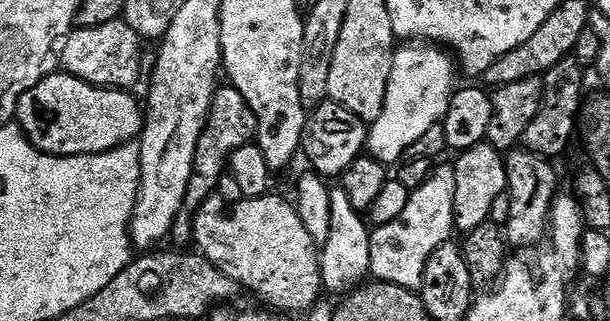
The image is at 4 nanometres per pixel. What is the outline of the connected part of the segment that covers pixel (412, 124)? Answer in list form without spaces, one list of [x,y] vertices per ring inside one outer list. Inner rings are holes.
[[[410,42],[399,47],[388,78],[384,110],[380,110],[380,118],[373,120],[368,128],[366,148],[369,155],[375,156],[384,165],[397,165],[412,142],[416,142],[427,130],[432,130],[432,126],[442,123],[456,91],[454,72],[456,76],[456,64],[451,53],[433,43]]]

